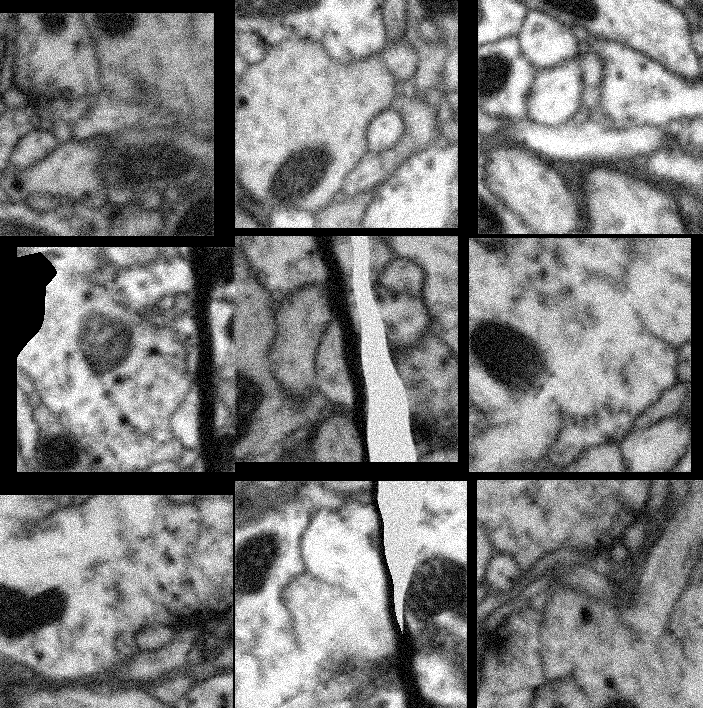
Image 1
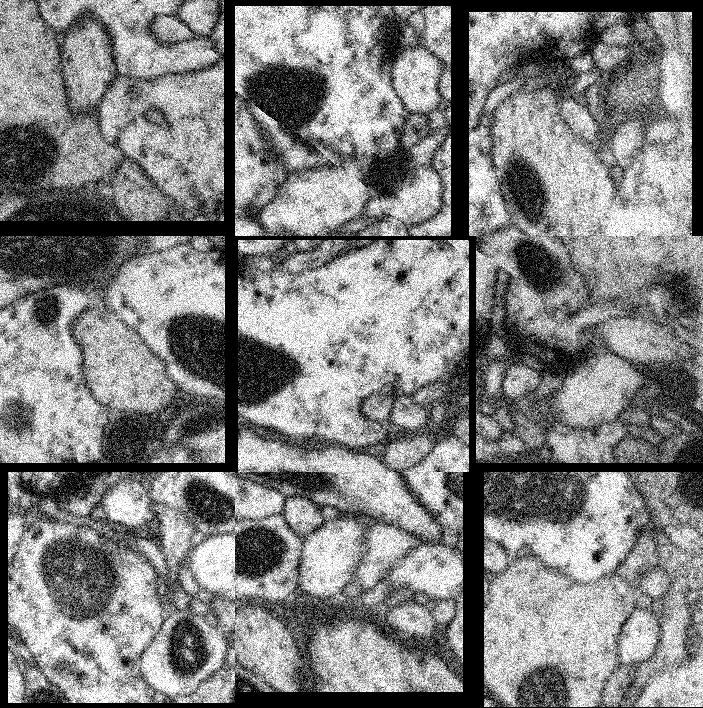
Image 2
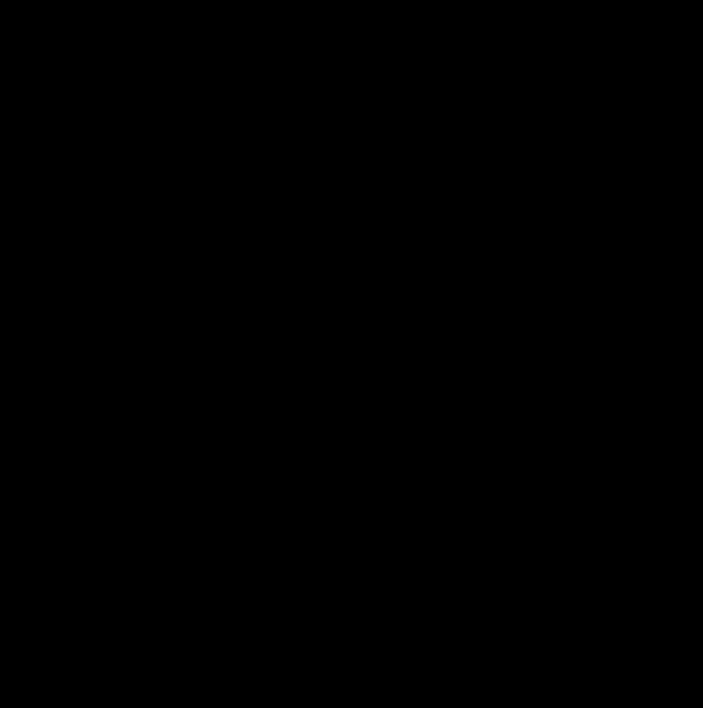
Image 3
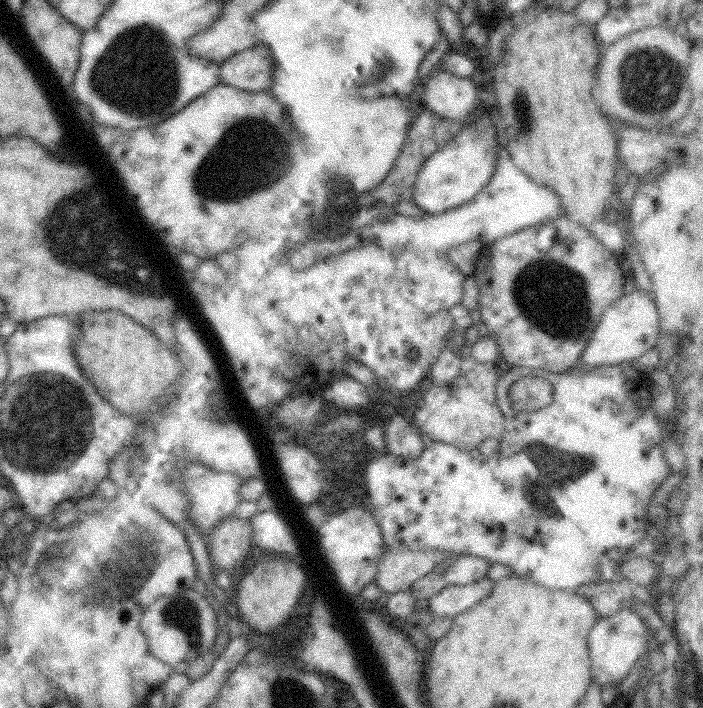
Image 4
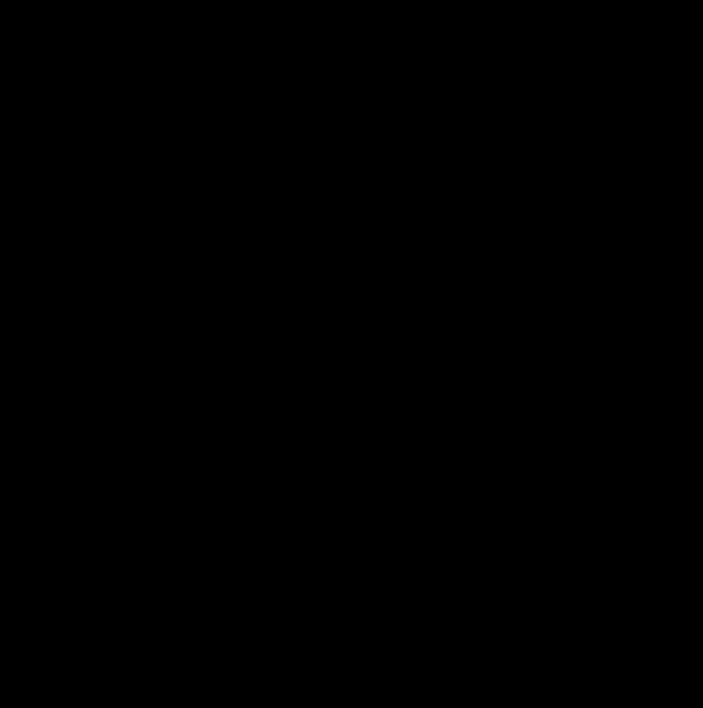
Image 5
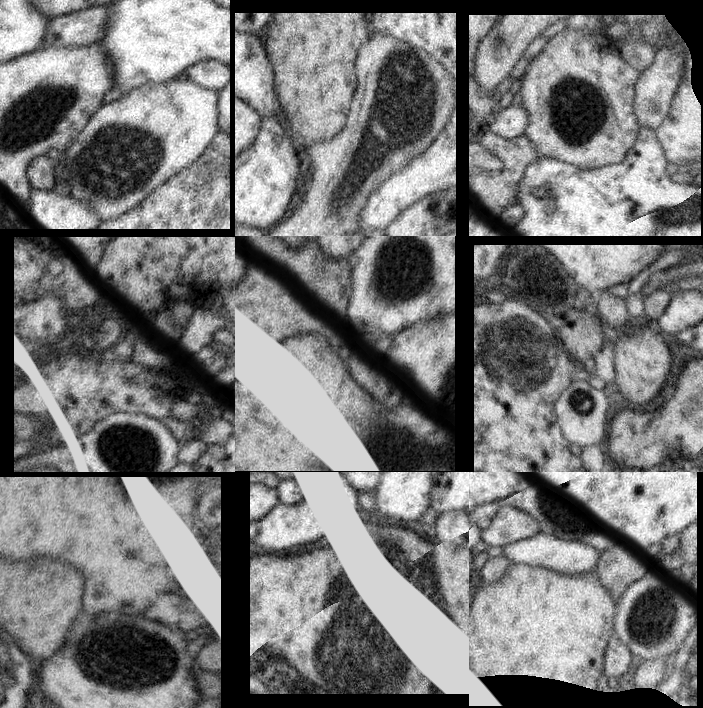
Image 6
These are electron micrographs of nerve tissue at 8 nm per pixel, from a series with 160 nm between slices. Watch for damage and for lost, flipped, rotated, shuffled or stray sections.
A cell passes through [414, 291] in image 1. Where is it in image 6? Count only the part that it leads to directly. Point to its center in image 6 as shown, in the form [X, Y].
[80, 28]

